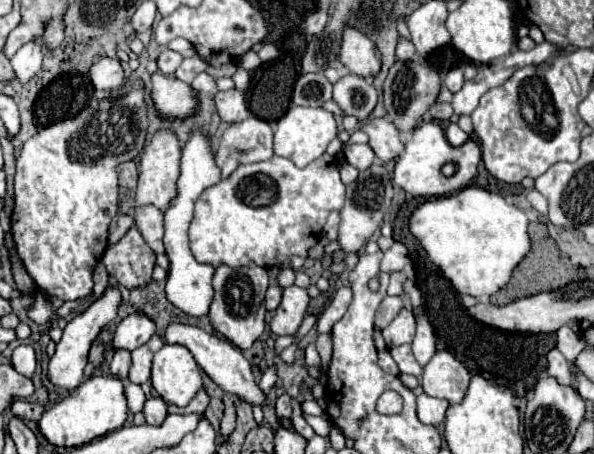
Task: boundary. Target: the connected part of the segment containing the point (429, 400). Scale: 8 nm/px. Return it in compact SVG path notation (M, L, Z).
M422 393L418 397L418 419L426 425L434 425L434 427L440 425L444 421L446 409L448 409L446 399L436 399L436 397L430 397L426 393Z

